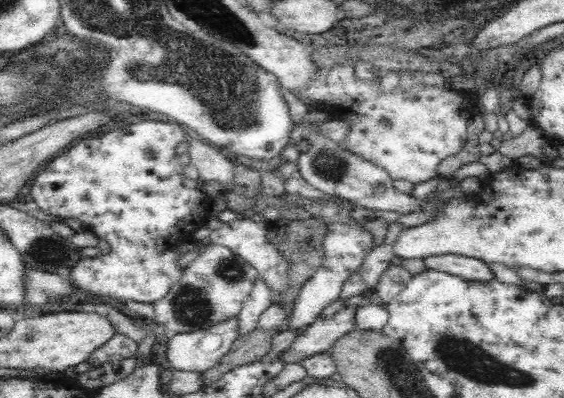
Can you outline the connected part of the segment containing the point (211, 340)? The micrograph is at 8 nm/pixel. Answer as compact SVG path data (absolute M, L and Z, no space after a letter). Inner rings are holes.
M233 317L206 329L176 333L166 342L171 369L199 373L209 371L229 352L237 338L237 328L237 317Z

